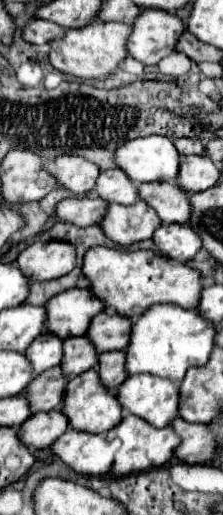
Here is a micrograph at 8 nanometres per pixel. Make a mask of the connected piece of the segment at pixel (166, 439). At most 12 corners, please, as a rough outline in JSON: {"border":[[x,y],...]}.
{"border":[[124,413],[112,475],[166,465],[180,437]]}

